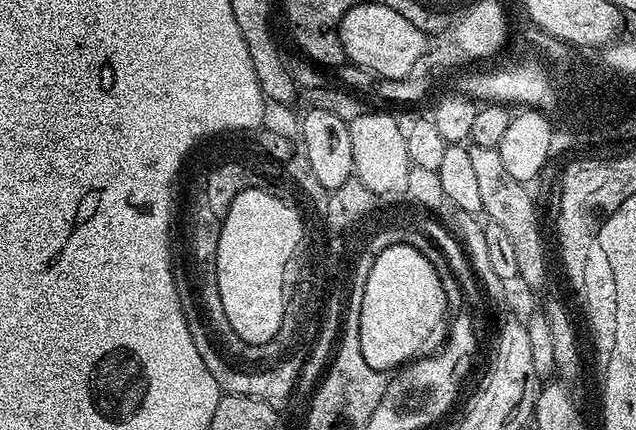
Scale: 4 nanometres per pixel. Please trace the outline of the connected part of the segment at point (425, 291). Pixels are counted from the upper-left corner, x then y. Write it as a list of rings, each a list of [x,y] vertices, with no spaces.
[[[405,242],[385,248],[370,268],[362,296],[360,339],[366,364],[375,370],[392,372],[411,362],[424,350],[428,337],[445,325],[444,313],[448,309],[450,303],[442,283],[422,251]]]

